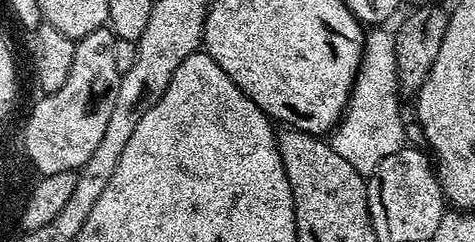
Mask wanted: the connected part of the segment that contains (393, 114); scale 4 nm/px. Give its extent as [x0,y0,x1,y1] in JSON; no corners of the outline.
[330,27,405,177]

